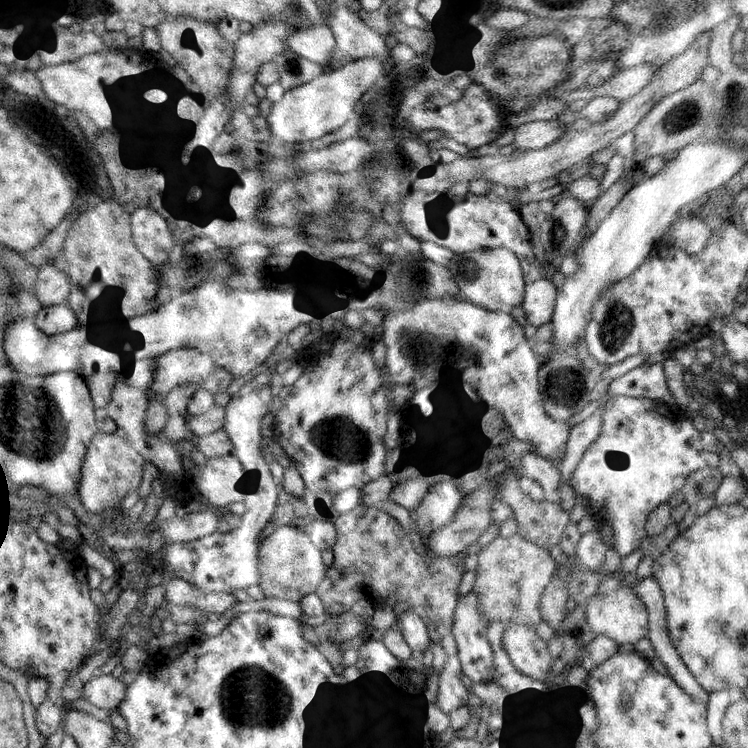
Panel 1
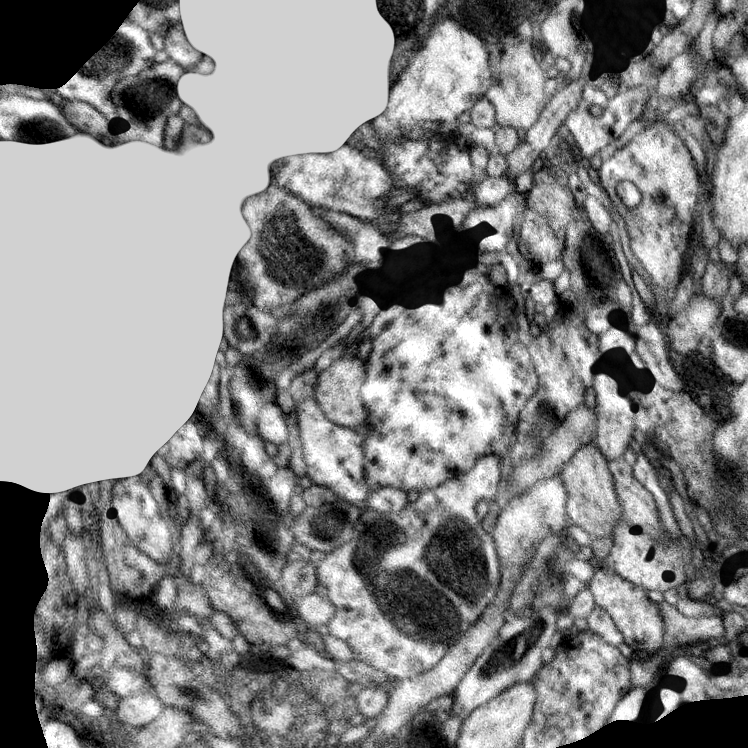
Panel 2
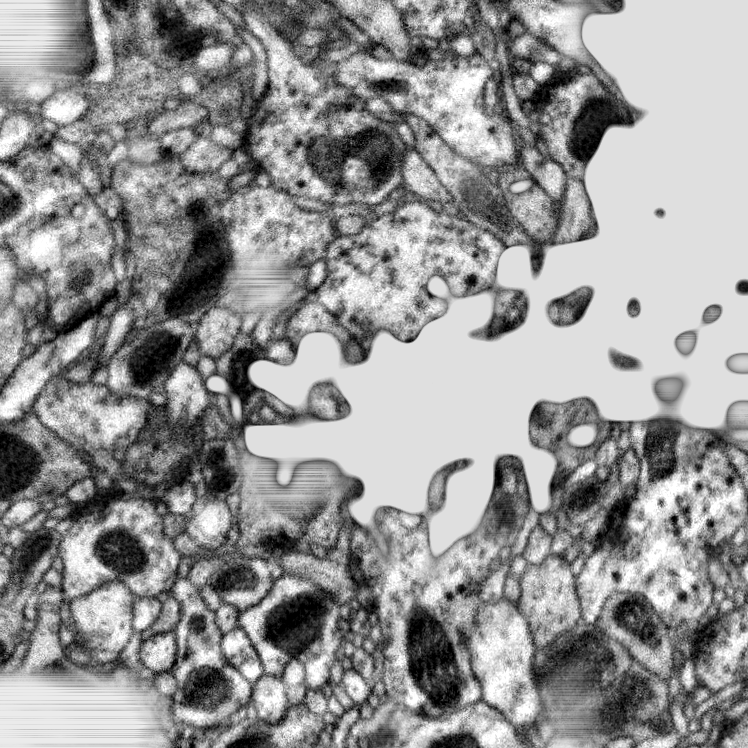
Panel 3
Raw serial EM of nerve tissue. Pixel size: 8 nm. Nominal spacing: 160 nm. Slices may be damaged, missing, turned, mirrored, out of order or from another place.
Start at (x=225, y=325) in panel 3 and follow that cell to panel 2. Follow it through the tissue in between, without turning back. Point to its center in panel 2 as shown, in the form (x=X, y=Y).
(x=272, y=424)

